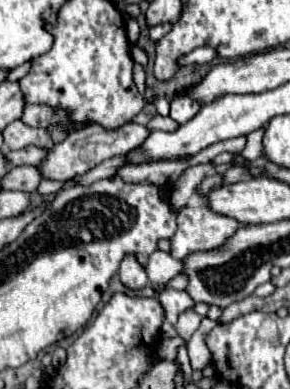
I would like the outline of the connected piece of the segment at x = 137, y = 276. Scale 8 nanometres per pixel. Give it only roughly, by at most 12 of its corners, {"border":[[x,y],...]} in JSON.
{"border":[[126,256],[118,268],[120,280],[132,288],[144,288],[148,276],[134,256]]}

